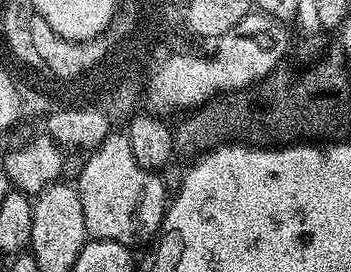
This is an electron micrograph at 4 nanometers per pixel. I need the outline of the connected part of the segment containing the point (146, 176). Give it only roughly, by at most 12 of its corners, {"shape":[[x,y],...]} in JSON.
{"shape":[[111,131],[76,179],[87,237],[149,245],[166,216],[157,171]]}

